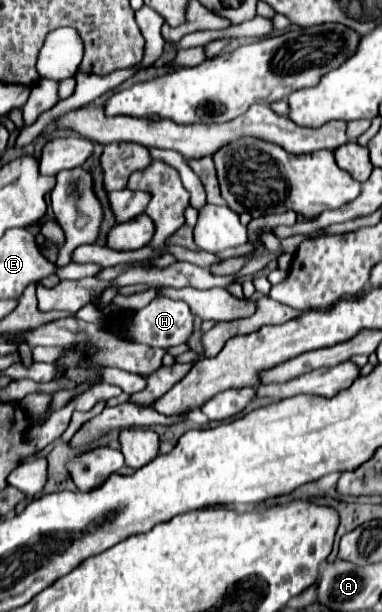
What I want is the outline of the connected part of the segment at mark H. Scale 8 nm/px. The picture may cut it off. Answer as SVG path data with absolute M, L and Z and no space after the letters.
M154 299L126 319L124 327L136 343L168 349L186 343L194 329L194 317L184 301Z

